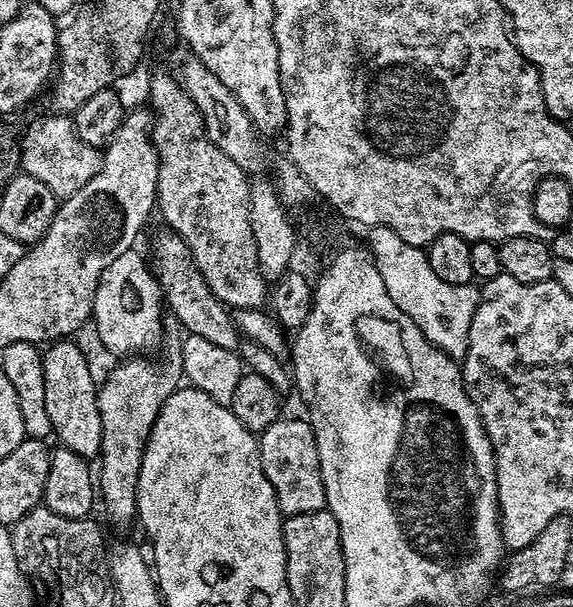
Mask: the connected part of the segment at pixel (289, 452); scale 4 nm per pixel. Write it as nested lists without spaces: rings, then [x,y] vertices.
[[[279,417],[272,425],[268,425],[268,429],[260,432],[258,456],[264,477],[268,477],[276,493],[278,508],[282,510],[283,516],[327,510],[320,453],[314,431],[305,418]]]

